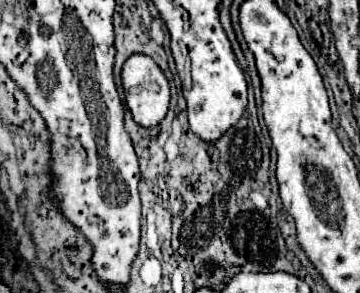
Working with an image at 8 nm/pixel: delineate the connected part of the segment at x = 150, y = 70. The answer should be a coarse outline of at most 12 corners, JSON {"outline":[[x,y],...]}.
{"outline":[[128,57],[126,103],[138,125],[154,127],[170,101],[152,57]]}

